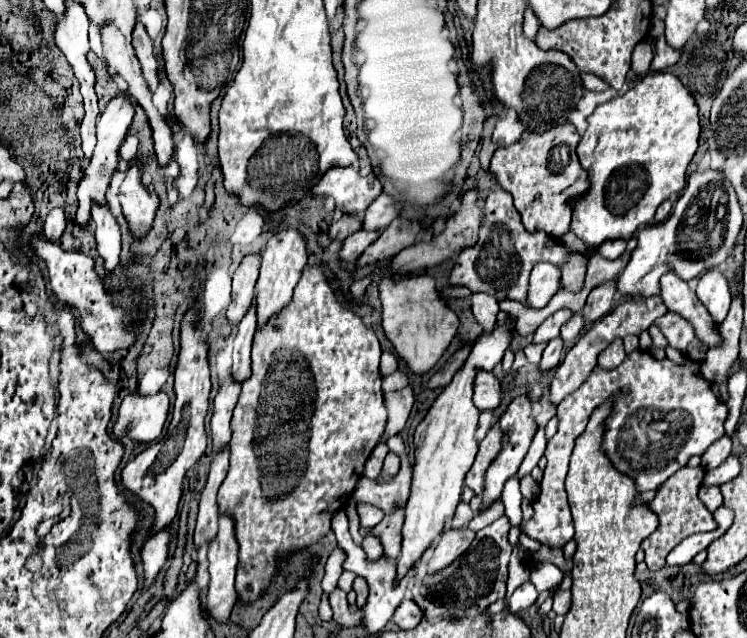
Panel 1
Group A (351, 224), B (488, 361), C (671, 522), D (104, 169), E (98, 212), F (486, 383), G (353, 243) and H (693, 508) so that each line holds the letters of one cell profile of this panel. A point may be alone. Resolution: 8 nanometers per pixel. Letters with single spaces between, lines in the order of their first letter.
A
B
C H
D
E
F
G

